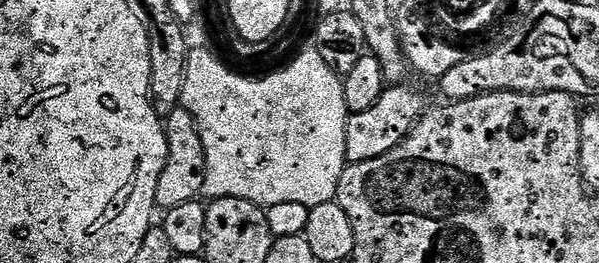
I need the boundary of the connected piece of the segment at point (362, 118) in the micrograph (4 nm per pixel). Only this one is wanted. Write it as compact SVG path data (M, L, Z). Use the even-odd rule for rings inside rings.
M387 85L372 108L350 115L344 132L344 152L347 163L353 164L384 156L384 152L396 148L396 144L403 142L410 135L415 124L422 119L422 115L427 113L428 105L426 106L425 100L422 99L421 92L406 85Z

